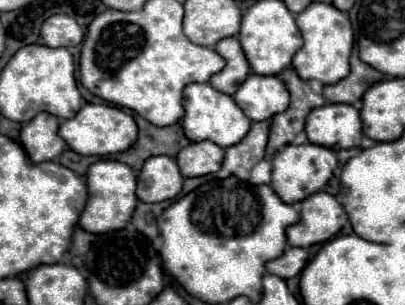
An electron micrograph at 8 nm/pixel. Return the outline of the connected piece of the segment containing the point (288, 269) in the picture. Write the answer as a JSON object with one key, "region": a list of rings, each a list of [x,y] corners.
{"region":[[[288,248],[280,258],[268,262],[266,270],[270,274],[276,274],[276,276],[288,280],[288,278],[294,278],[296,274],[302,272],[302,268],[306,266],[306,260],[308,260],[306,250],[302,250],[302,248]]]}

